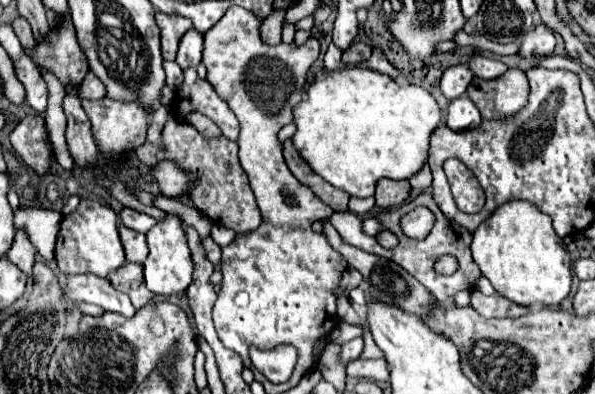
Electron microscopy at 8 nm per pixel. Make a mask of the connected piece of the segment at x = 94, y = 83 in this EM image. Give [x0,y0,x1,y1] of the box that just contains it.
[79,72,105,100]

